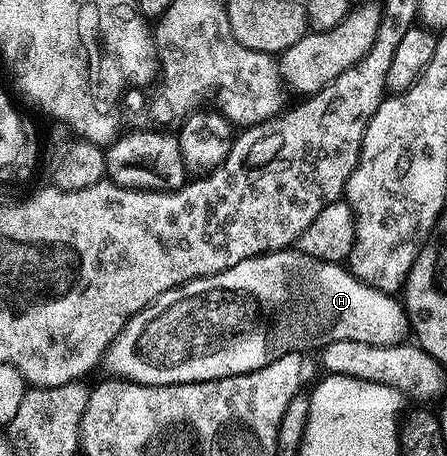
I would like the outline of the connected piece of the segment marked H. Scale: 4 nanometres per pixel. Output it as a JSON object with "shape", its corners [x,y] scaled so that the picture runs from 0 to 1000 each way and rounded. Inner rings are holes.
{"shape":[[[667,544],[613,548],[609,557],[579,557],[570,566],[539,570],[539,579],[521,579],[521,588],[512,588],[492,601],[436,610],[427,618],[416,618],[409,627],[398,627],[378,640],[369,640],[351,658],[336,662],[322,680],[306,684],[284,706],[282,719],[257,741],[257,750],[239,768],[235,803],[248,809],[246,818],[251,822],[295,838],[322,838],[336,846],[376,846],[378,842],[485,833],[503,825],[530,825],[548,816],[566,816],[575,807],[593,807],[593,798],[611,798],[611,789],[620,789],[640,776],[687,772],[694,759],[707,757],[705,761],[711,761],[716,754],[729,752],[734,743],[743,750],[754,746],[799,746],[817,754],[879,759],[899,752],[908,743],[902,739],[913,739],[915,732],[915,708],[904,664],[895,656],[890,662],[888,656],[890,651],[852,640],[821,618],[812,618],[796,601],[785,599],[774,581],[756,575],[723,575],[714,566],[678,555]]]}

